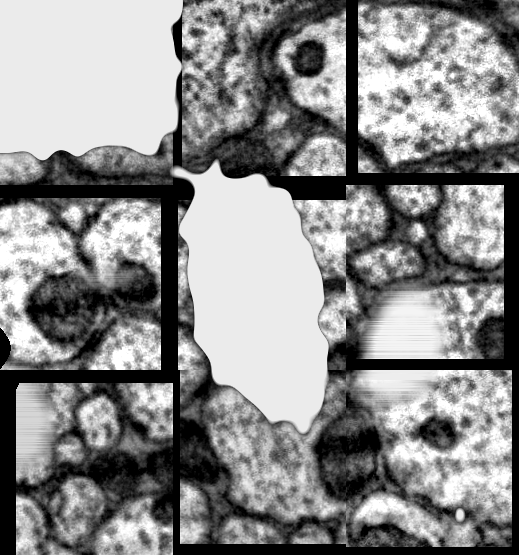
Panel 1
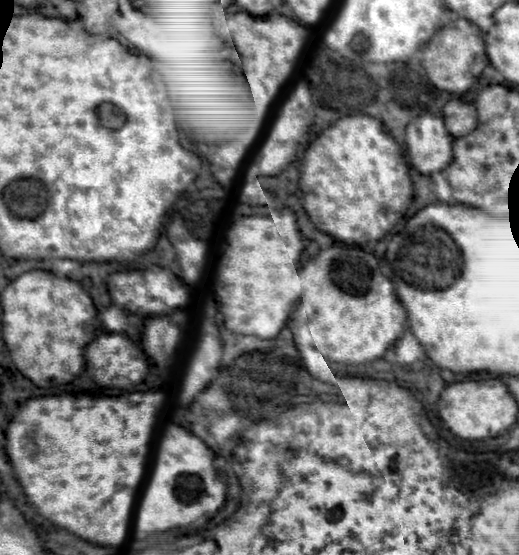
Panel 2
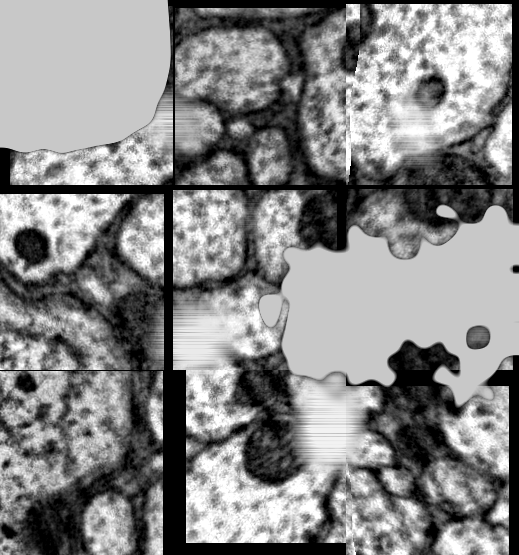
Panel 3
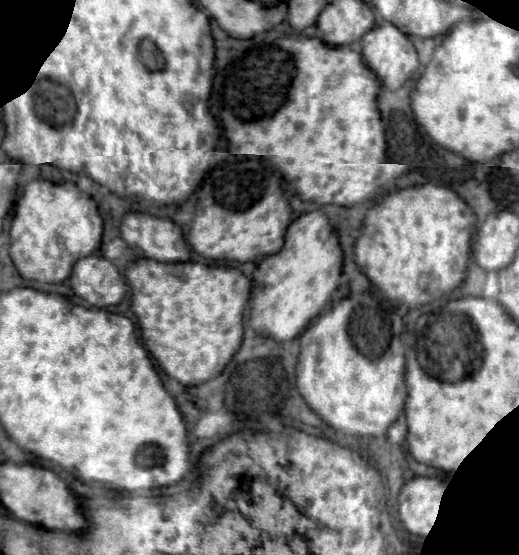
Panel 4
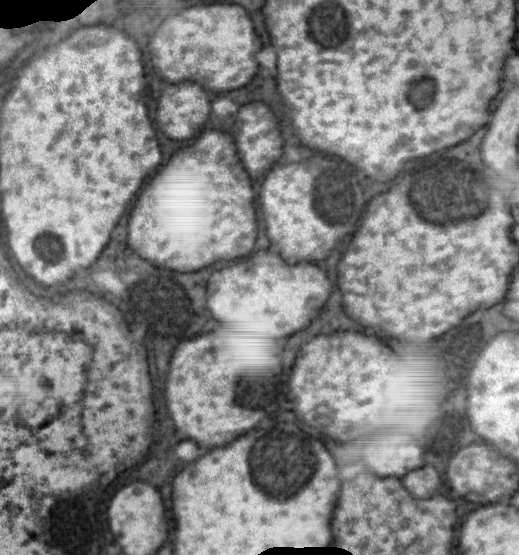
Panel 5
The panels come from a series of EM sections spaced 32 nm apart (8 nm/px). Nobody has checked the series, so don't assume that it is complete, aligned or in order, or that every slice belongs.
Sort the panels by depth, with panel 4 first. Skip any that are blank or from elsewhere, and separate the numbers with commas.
4, 5, 3, 2, 1

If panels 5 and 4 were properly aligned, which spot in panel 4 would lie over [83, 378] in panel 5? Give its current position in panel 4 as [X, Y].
[288, 501]

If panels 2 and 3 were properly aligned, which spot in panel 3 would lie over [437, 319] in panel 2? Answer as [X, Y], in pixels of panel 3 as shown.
[216, 469]

